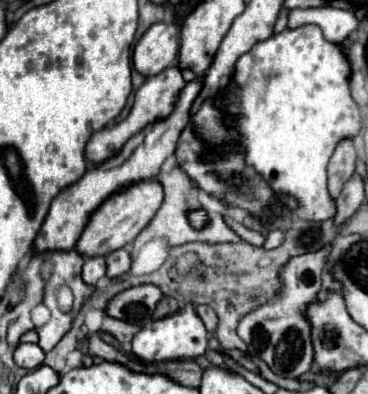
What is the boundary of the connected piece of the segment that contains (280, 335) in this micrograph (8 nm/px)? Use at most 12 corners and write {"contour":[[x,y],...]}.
{"contour":[[329,246],[291,258],[277,298],[239,320],[249,354],[275,374],[313,368],[307,304]]}

